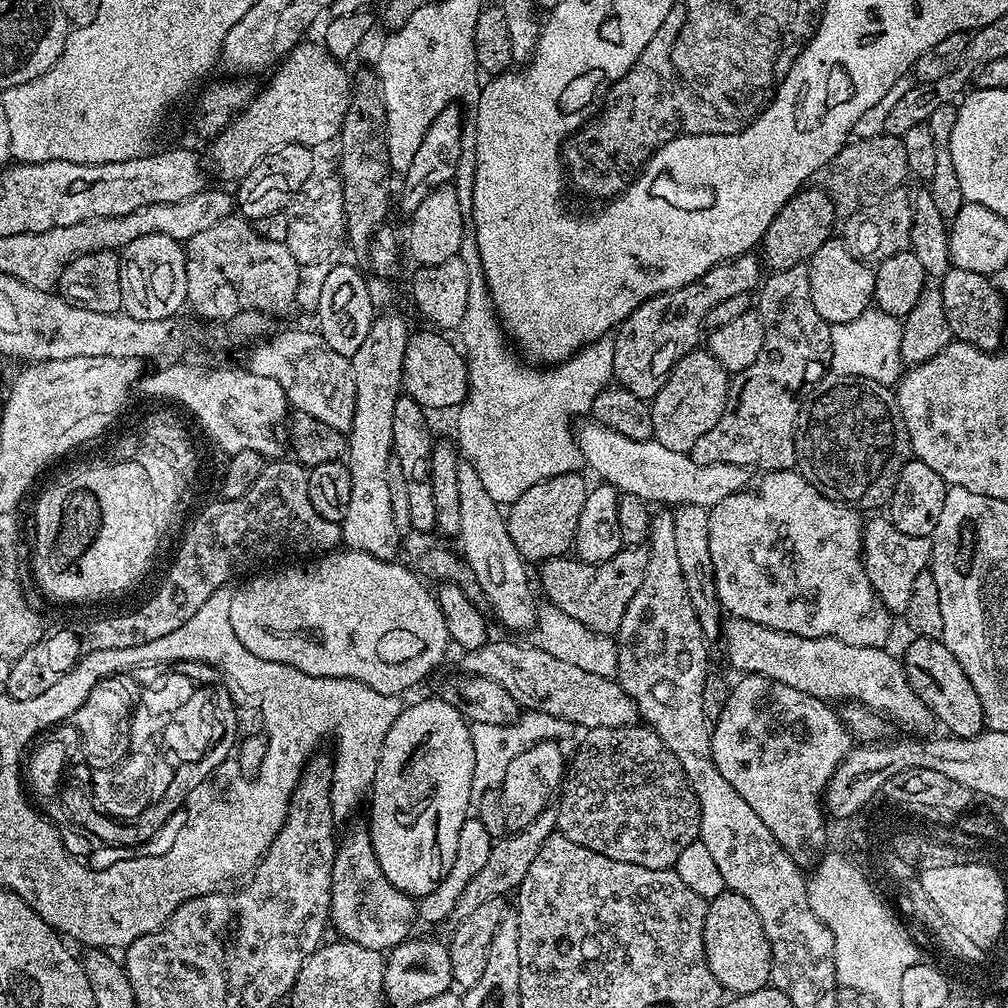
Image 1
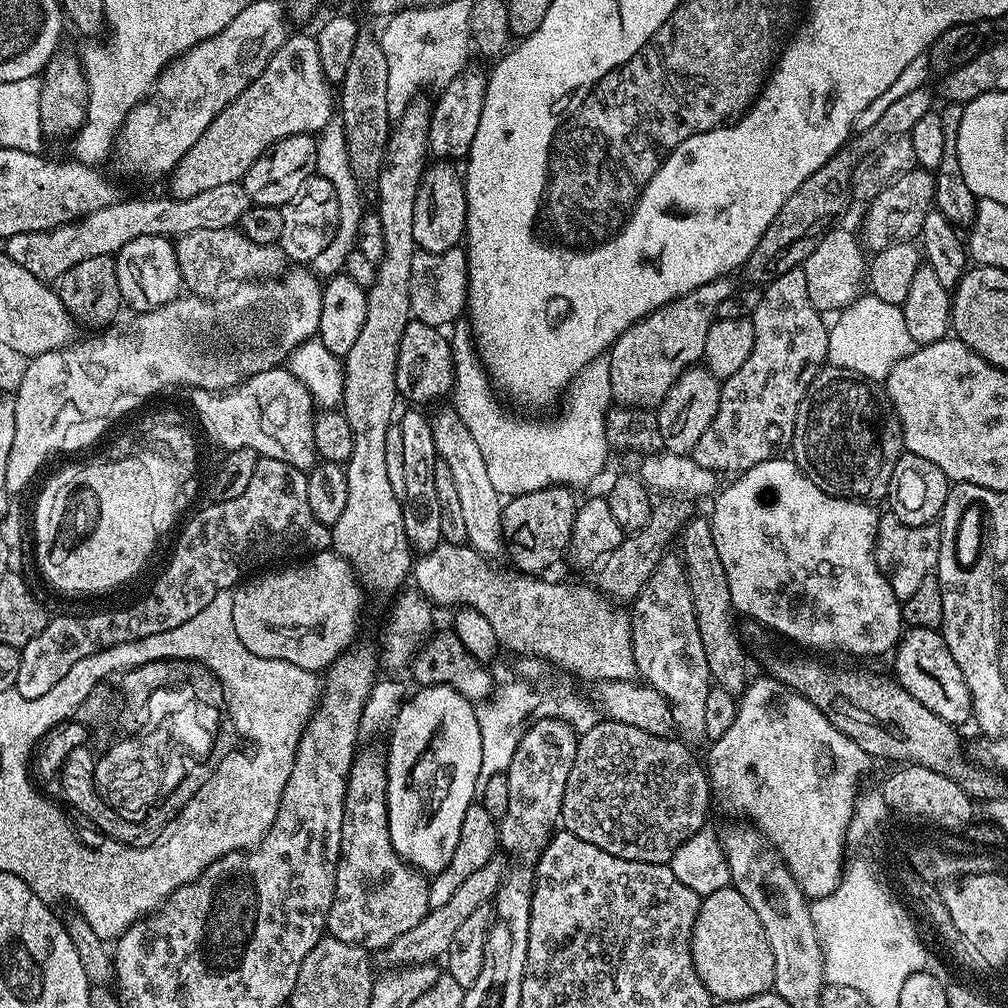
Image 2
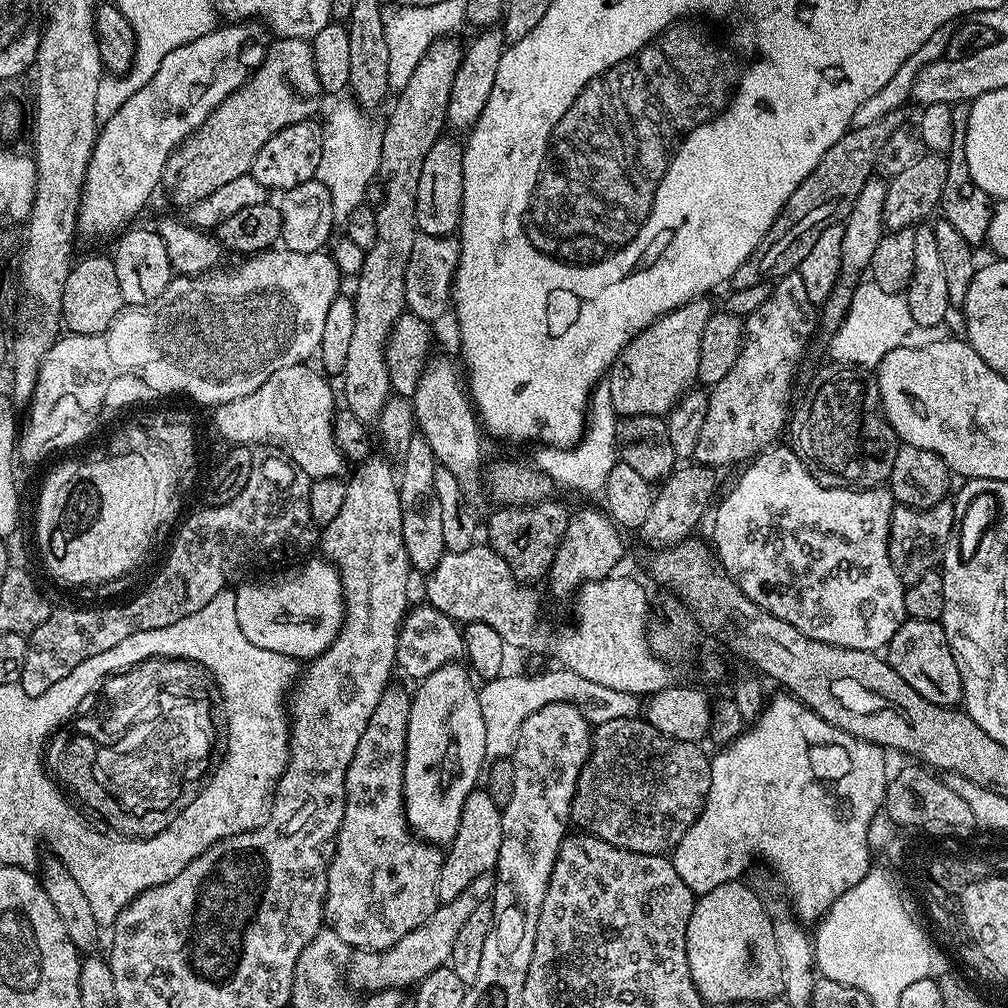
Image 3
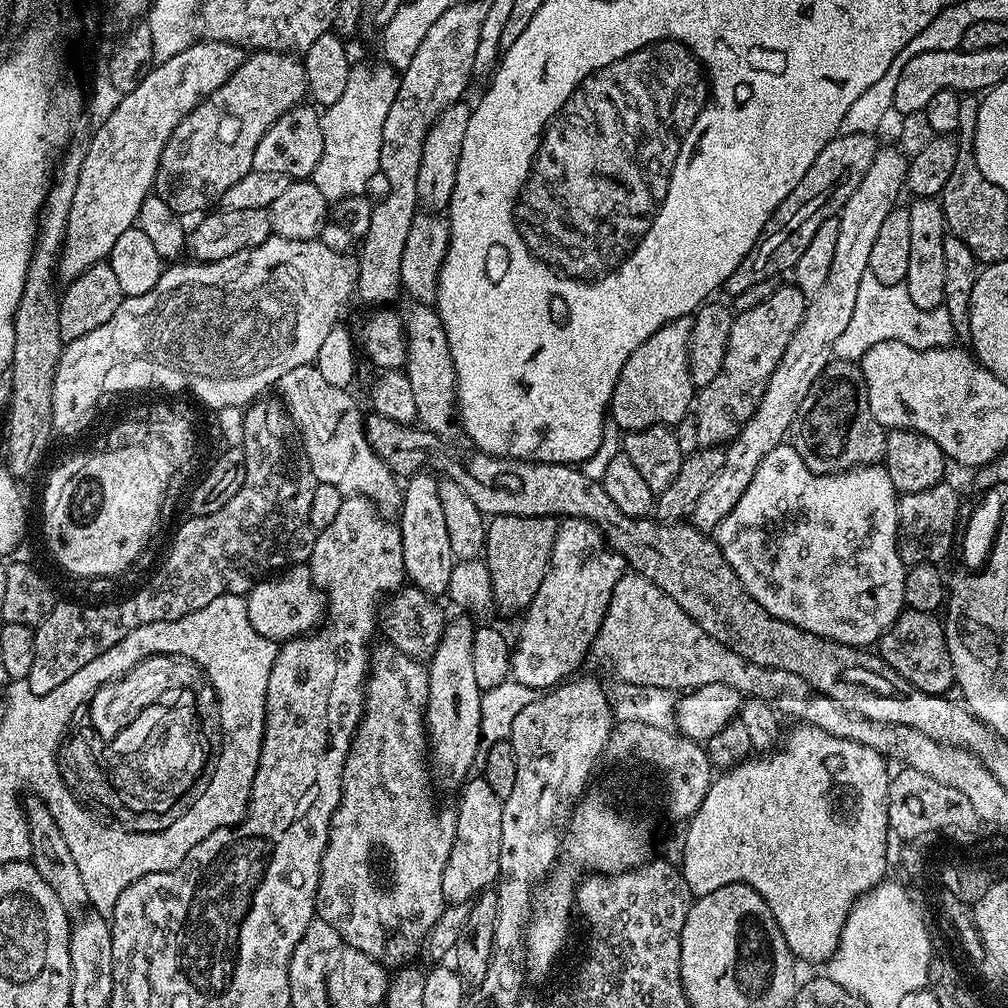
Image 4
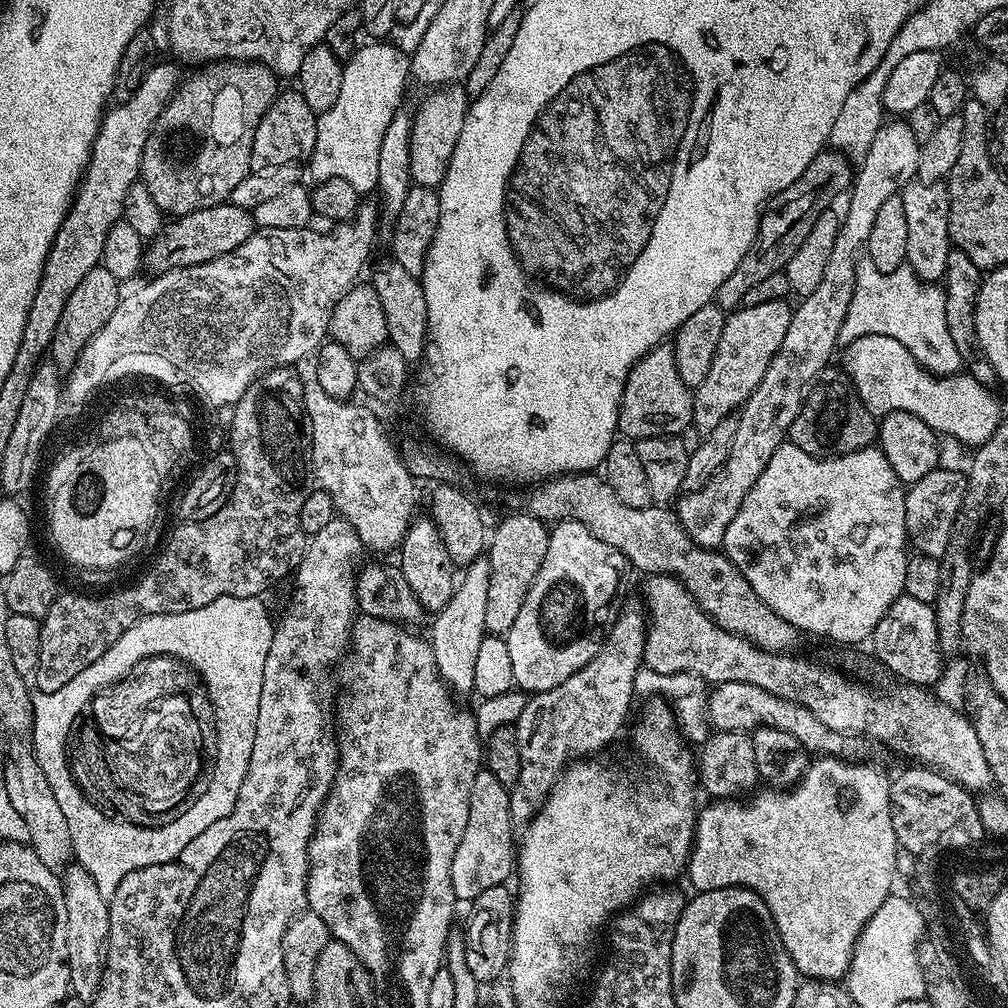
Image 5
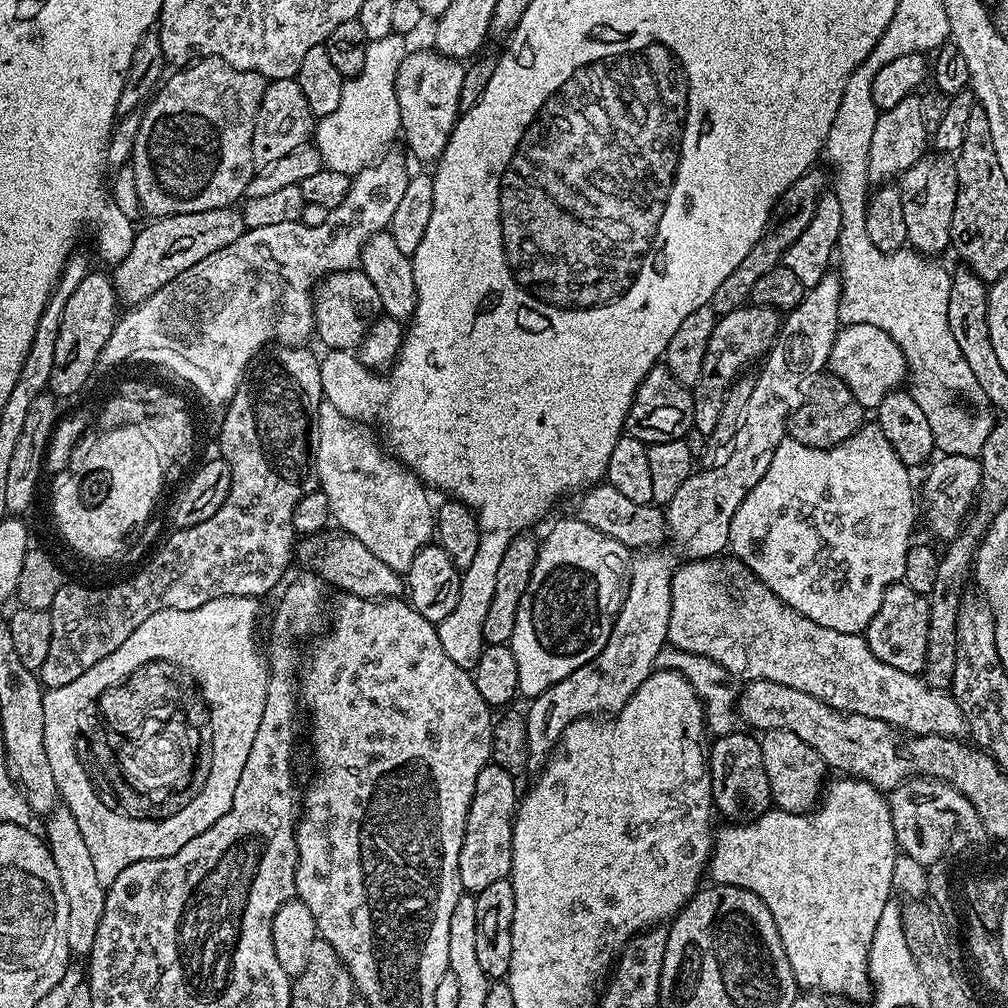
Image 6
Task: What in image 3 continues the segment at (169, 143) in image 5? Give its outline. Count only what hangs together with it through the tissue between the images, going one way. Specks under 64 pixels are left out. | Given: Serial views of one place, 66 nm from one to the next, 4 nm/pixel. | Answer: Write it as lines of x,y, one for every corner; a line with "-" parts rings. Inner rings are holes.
276,38
267,45
264,60
255,72
249,76
248,80
234,94
230,94
223,100
215,110
202,122
202,126
186,137
181,144
170,154
166,162
166,170
162,181
163,191
168,191
168,196
176,204
191,206
197,204
208,194
214,194
214,190
226,186
226,182
231,182
234,178
242,178
252,171
252,163
270,138
278,134
286,126
294,122
313,119
320,108
320,83
318,82
318,72
314,70
314,54
309,41
298,38

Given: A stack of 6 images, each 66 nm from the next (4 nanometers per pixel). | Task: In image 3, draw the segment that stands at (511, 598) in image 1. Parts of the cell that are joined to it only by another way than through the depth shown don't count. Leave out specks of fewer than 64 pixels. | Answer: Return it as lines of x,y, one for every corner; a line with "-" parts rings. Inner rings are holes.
433,359
429,363
424,376
420,380
420,385
416,388
416,393
410,398
412,413
416,415
416,426
419,435
430,442
430,450
434,450
436,463
441,468
450,470
454,478
458,478
460,488
464,491
465,497
473,498
482,492
482,469
480,470
480,459
484,452
480,449
480,432
482,436
482,424
478,419
474,406
470,401
469,393
465,385
456,377
456,368
448,360

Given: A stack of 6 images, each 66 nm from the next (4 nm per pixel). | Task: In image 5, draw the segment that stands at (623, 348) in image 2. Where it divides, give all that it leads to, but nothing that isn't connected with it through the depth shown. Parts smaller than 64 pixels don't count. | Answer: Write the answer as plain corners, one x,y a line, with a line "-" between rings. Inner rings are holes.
671,343
651,348
626,378
618,414
619,435
633,442
659,436
679,436
692,427
692,394
693,389
688,388
678,375

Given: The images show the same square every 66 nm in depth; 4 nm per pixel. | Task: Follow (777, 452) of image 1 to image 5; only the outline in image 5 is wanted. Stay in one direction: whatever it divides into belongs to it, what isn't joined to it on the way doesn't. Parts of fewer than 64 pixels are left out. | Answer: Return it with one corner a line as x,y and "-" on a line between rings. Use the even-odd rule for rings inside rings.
782,299
774,302
744,304
725,315
722,338
718,338
718,350
714,350
714,362
710,362
710,370
706,374
706,379
702,381
702,386
694,389
692,394
692,427
700,431
701,437
710,434
710,430
714,430
718,422
729,419
733,413
743,408
750,394
754,394
758,382
762,382
762,374
766,374
766,366
774,358
774,354
778,354
778,346
782,346
782,338
786,338
786,330
790,327
794,308
788,303
787,299

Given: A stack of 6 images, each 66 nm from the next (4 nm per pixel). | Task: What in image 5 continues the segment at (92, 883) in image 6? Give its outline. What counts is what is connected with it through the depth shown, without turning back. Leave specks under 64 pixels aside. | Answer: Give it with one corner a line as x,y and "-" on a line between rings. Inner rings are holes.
69,863
62,873
66,898
66,958
70,966
70,992
75,999
91,1002
95,999
104,977
104,959
108,953
110,914
108,900
98,894
94,878
80,863

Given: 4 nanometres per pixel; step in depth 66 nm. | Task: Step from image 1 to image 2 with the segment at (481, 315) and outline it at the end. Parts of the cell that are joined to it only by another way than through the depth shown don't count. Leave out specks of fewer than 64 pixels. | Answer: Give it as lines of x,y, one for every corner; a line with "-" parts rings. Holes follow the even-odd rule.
461,318
456,321
450,332
450,343
452,345
450,400
456,403
454,405
456,415
462,418
466,430
470,430
470,435
473,436
474,443
478,446
483,461
486,462
490,482
494,490
498,490
500,497
521,496
539,488
553,486
567,486
573,490
580,490
583,484
588,484
603,474
604,463
608,460
608,452
610,453
604,420
608,416
609,408
614,404
610,386
610,362
607,355
594,358
578,373
567,393
568,405
561,410
557,420
527,420
524,416
515,416
511,412
513,411
511,407
508,409
500,405
501,397
492,381
488,379
488,372
480,361
480,353
476,351
472,339
472,325
467,319

